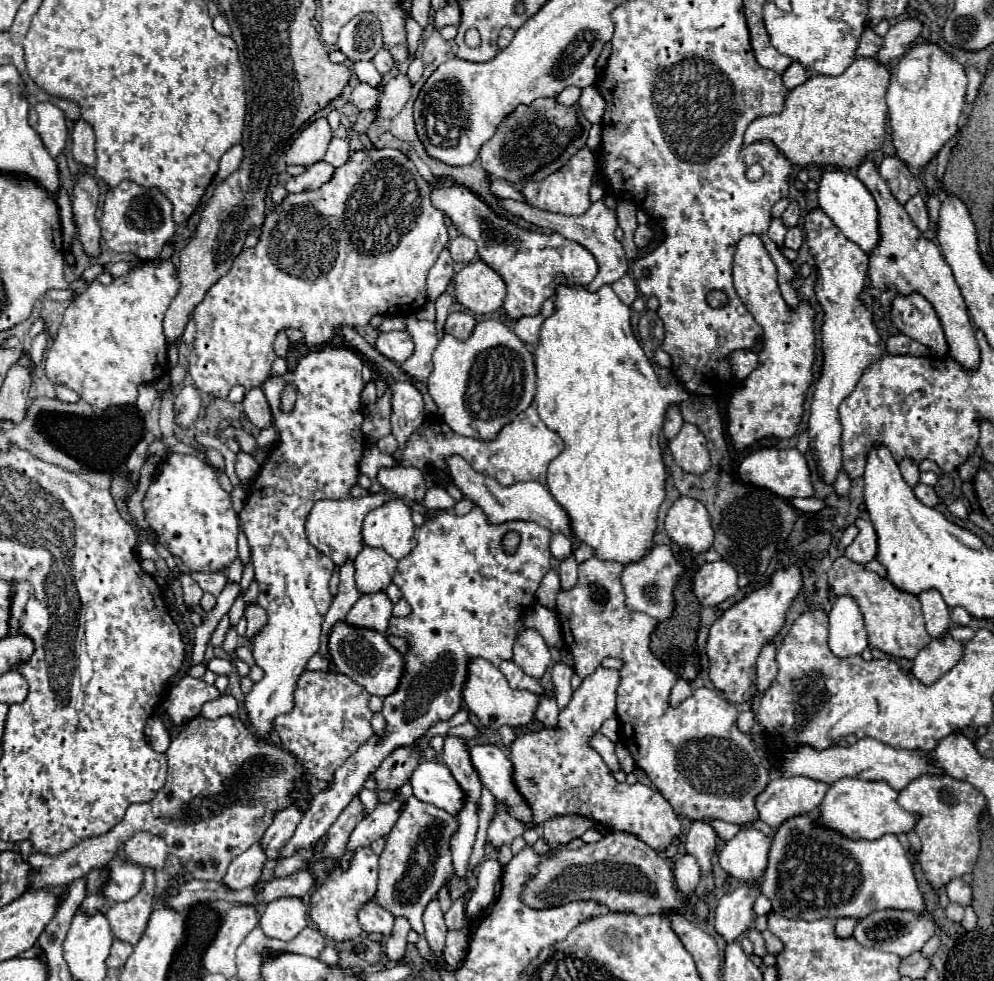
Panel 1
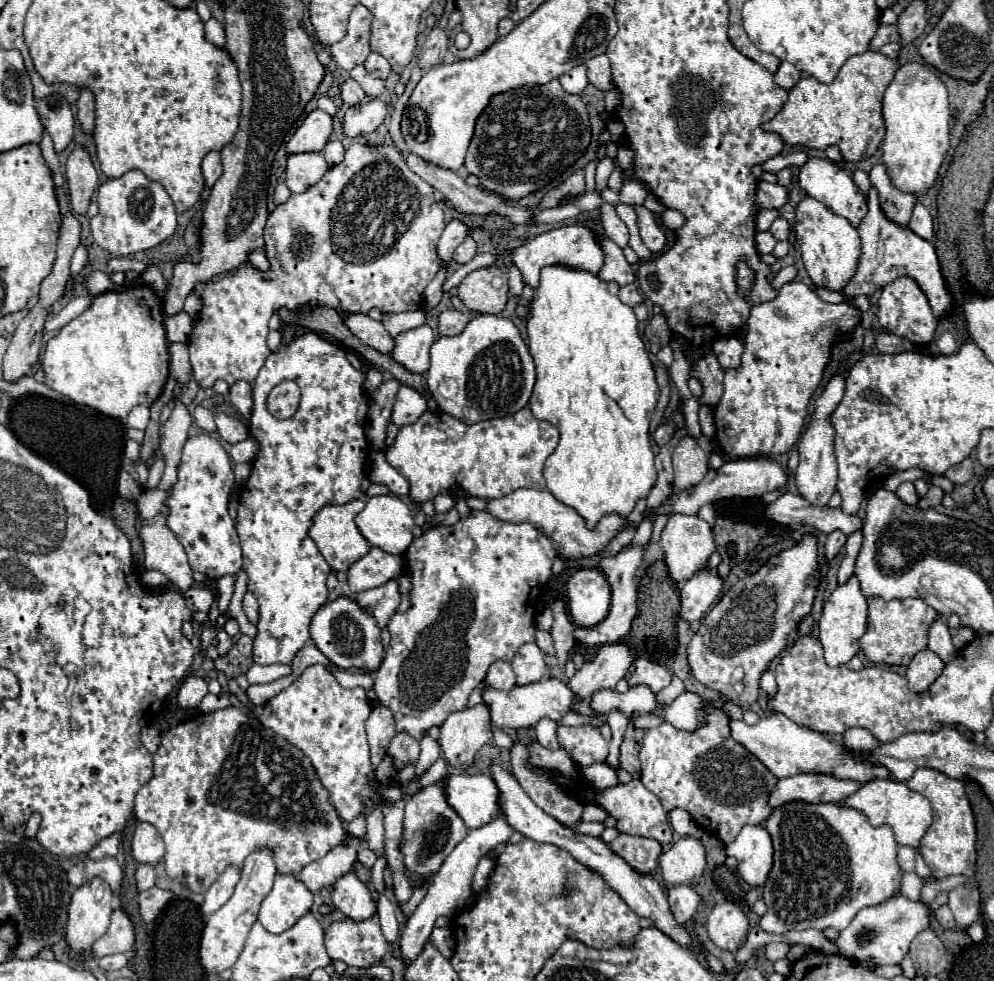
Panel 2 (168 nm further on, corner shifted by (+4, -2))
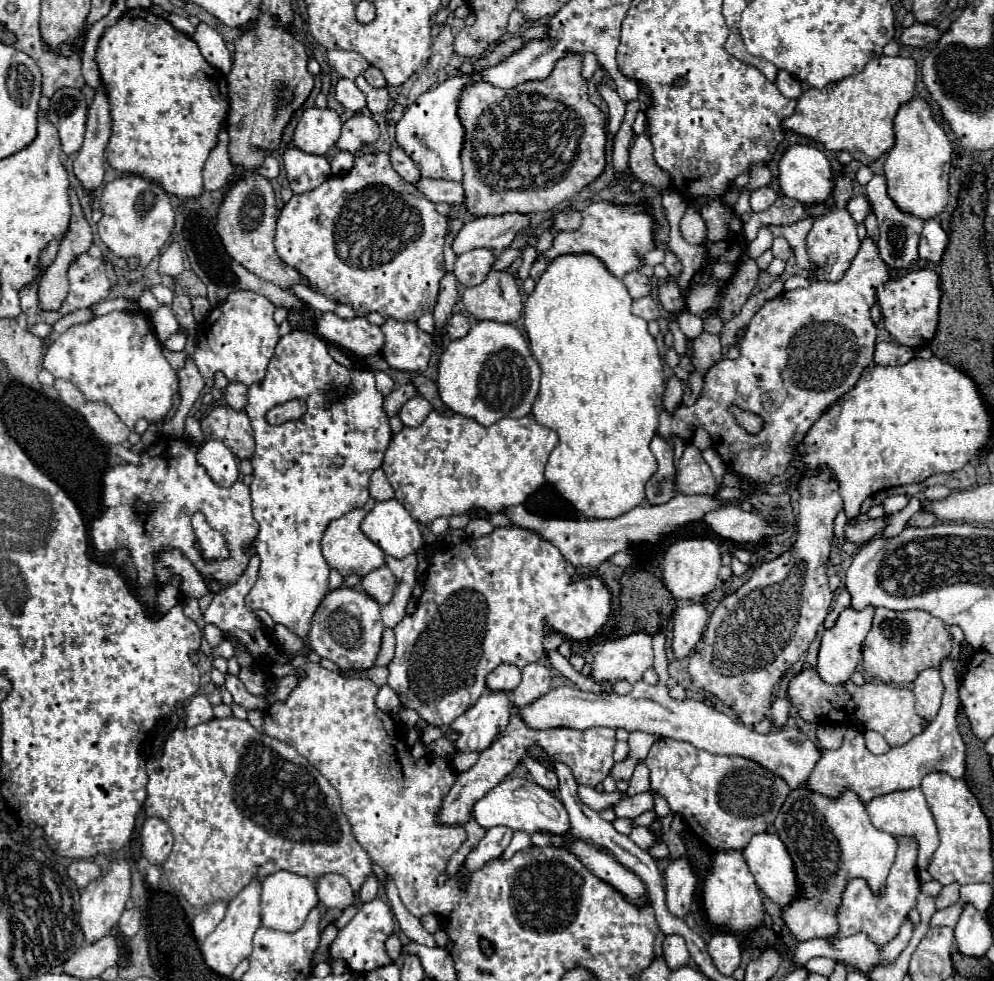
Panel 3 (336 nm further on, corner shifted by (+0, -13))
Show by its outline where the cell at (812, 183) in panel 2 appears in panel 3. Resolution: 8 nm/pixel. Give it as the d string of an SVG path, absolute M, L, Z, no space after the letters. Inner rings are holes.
M792 145L778 161L778 185L780 191L800 203L824 203L832 195L832 169L824 155L814 145Z

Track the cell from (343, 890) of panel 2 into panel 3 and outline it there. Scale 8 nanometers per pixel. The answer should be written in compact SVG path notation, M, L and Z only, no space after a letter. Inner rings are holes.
M338 873L322 875L316 883L316 893L318 893L318 899L326 907L346 909L354 903L354 891L352 891L350 883Z

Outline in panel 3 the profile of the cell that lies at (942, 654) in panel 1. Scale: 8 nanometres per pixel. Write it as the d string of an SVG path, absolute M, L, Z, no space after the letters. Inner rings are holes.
M926 669L916 677L914 681L916 713L924 721L932 721L938 715L942 693L944 693L944 685L942 685L938 669Z

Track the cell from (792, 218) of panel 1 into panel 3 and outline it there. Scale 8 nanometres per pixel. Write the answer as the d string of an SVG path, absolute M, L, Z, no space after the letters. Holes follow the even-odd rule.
M774 239L774 245L772 245L772 253L774 257L782 259L782 261L788 261L788 257L792 255L792 249L788 247L788 241L786 239Z

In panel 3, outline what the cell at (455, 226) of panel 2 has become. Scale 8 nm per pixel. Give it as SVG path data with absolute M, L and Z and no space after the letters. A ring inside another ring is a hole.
M504 213L494 217L478 217L460 229L456 235L452 249L456 255L470 251L474 247L488 247L494 251L502 251L510 247L516 233L526 229L530 223L530 217L524 213Z

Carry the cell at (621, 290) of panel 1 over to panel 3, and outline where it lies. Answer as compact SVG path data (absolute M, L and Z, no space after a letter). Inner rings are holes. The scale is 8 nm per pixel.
M644 297L644 299L636 299L634 301L632 313L642 317L642 319L646 319L646 321L652 321L652 319L658 319L660 307L658 307L658 303L652 297Z

